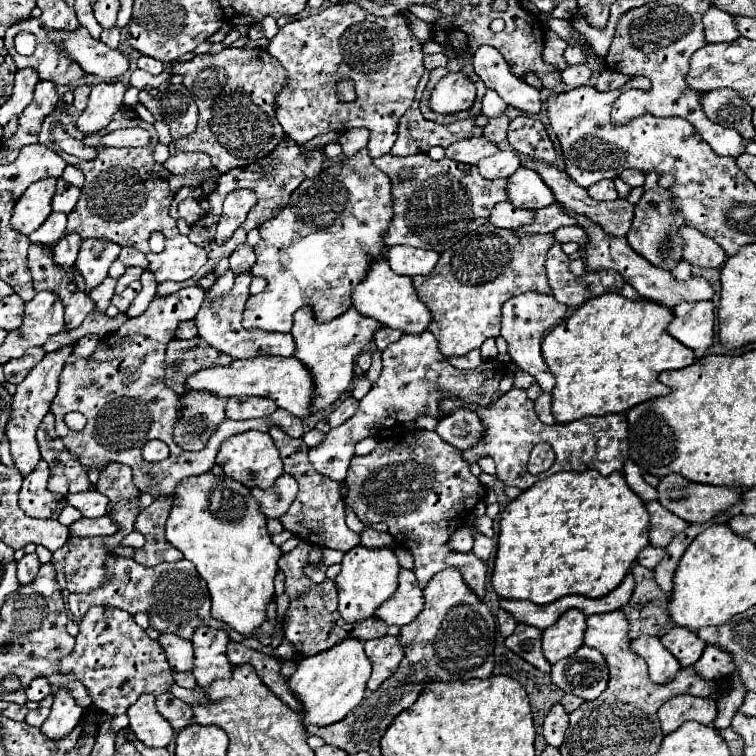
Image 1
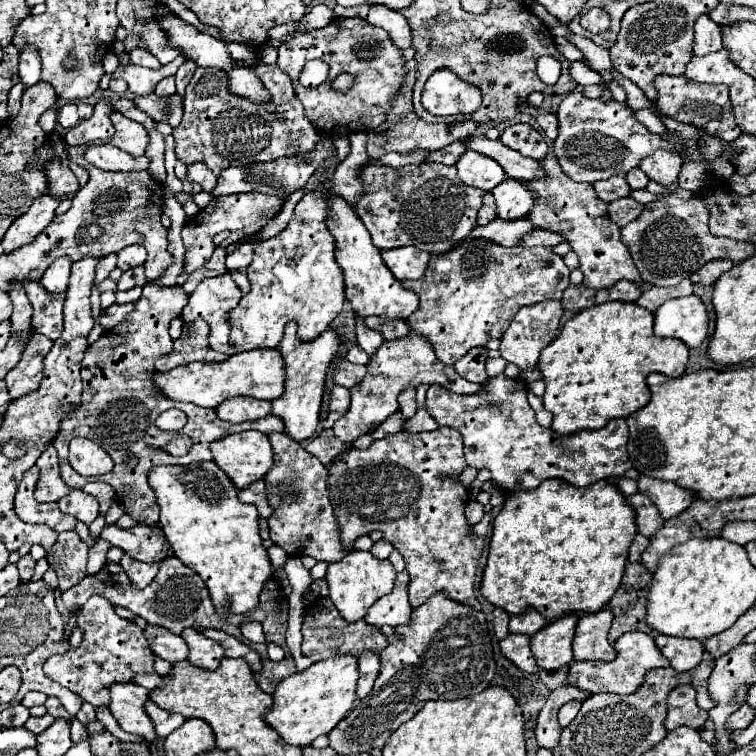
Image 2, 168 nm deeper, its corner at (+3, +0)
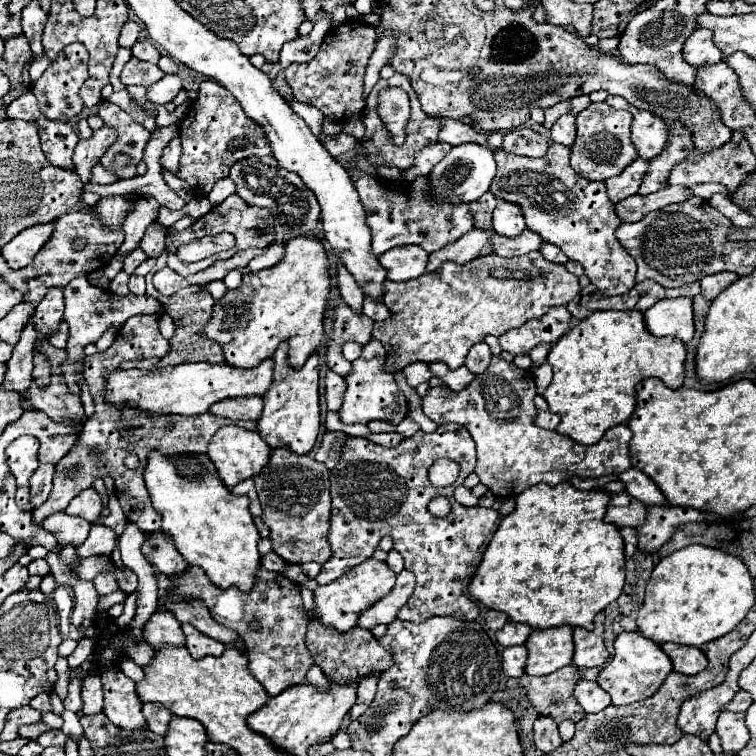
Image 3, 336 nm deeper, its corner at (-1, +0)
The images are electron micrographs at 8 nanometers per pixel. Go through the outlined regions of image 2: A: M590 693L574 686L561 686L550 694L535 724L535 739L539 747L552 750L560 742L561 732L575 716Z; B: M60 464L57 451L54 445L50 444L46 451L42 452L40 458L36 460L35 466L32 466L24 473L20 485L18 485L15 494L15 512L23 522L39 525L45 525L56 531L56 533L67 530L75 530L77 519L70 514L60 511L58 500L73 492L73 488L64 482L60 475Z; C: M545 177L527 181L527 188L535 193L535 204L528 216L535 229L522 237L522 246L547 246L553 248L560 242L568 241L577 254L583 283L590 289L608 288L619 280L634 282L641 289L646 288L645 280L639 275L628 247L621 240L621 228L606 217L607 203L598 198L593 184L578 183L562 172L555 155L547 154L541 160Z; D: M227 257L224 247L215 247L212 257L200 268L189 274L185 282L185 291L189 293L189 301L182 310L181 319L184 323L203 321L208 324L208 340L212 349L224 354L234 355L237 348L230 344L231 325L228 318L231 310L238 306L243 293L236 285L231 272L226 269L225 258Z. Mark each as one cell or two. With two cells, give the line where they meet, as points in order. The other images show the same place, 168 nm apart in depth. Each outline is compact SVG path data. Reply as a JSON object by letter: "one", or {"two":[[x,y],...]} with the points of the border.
{"A":{"two":[[581,702],[575,698],[571,699],[558,710],[557,719],[562,729]]},"B":{"two":[[35,464],[38,469],[38,479],[33,495],[40,502],[56,503]]},"C":{"two":[[535,228],[542,227],[546,230],[557,231],[566,240]]},"D":{"two":[[229,271],[206,277],[189,293]]}}

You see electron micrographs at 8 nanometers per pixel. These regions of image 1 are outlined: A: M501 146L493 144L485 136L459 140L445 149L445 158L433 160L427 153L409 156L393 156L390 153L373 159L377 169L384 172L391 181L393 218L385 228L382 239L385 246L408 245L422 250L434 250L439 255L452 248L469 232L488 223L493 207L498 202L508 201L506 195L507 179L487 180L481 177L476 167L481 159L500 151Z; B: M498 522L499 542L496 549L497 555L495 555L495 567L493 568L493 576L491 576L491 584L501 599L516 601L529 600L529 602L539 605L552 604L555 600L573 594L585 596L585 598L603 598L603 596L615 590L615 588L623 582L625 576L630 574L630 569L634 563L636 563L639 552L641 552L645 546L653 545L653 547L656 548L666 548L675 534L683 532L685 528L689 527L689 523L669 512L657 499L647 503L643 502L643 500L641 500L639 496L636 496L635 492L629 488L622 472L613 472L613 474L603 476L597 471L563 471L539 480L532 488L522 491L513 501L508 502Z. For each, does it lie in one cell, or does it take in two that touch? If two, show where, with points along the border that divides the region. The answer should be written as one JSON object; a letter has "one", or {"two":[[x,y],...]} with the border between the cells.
{"A":{"two":[[445,157],[460,161],[475,165]]},"B":{"two":[[646,503],[645,507],[649,517],[647,539],[650,544]]}}

